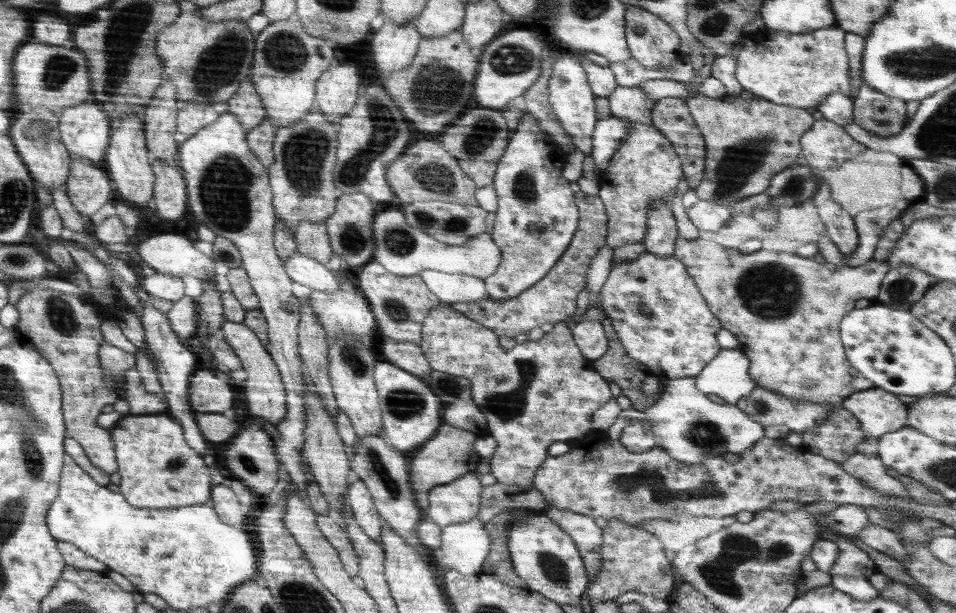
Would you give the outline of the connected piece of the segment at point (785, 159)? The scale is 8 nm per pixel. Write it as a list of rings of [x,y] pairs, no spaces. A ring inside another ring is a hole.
[[[746,90],[740,91],[739,95],[724,94],[720,98],[696,95],[688,99],[686,104],[706,145],[705,173],[695,191],[699,201],[720,206],[732,206],[747,196],[764,192],[773,174],[798,162],[802,157],[800,137],[815,121],[806,109],[779,105]]]

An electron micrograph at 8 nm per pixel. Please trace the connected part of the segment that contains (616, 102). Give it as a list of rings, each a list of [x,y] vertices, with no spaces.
[[[616,87],[614,92],[607,96],[607,99],[609,100],[611,116],[630,120],[631,122],[650,123],[653,106],[657,104],[640,87]]]

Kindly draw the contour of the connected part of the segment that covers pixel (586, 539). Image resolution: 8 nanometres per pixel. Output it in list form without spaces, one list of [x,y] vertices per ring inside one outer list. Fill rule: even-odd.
[[[550,508],[548,515],[564,528],[579,551],[592,552],[602,546],[603,530],[594,523],[591,516],[572,512],[569,508]]]

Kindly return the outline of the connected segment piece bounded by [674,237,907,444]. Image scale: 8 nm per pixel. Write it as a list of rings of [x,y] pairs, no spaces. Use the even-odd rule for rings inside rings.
[[[678,237],[674,255],[685,264],[687,273],[720,321],[721,328],[729,330],[740,341],[740,348],[749,360],[750,378],[756,386],[804,404],[839,405],[858,419],[866,441],[874,444],[882,435],[907,426],[907,408],[900,402],[899,396],[876,387],[850,364],[839,329],[840,318],[857,302],[877,298],[885,274],[890,270],[887,262],[872,258],[860,266],[836,266],[829,262],[818,263],[812,257],[804,258],[797,253],[762,248],[743,253],[703,237],[691,241]]]

